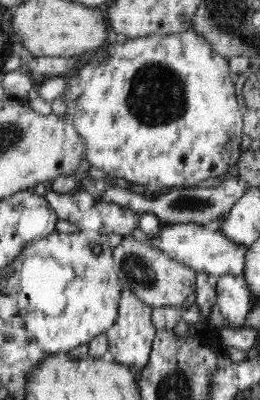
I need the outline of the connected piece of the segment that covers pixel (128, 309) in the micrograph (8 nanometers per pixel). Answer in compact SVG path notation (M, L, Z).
M123 288L117 306L117 320L105 332L108 340L108 357L124 364L132 373L145 369L145 364L149 362L152 342L156 334L155 325L151 320L152 309L129 288Z

